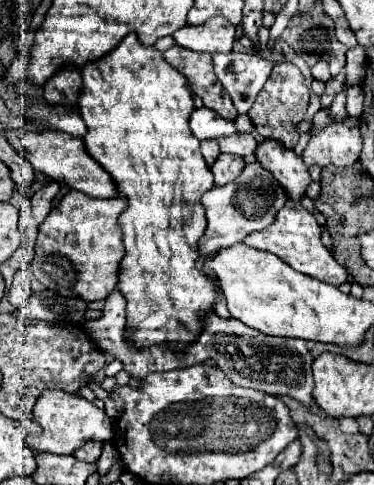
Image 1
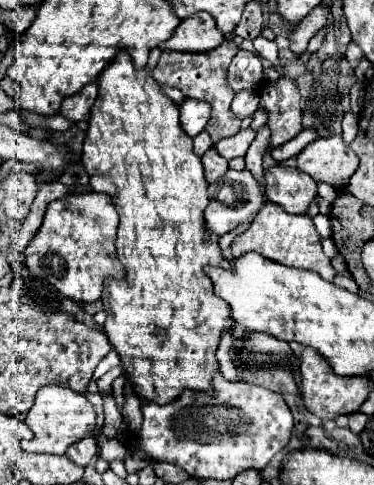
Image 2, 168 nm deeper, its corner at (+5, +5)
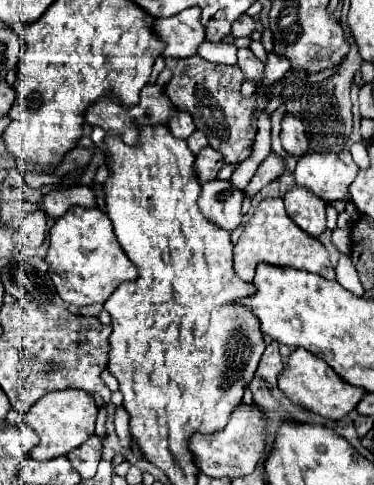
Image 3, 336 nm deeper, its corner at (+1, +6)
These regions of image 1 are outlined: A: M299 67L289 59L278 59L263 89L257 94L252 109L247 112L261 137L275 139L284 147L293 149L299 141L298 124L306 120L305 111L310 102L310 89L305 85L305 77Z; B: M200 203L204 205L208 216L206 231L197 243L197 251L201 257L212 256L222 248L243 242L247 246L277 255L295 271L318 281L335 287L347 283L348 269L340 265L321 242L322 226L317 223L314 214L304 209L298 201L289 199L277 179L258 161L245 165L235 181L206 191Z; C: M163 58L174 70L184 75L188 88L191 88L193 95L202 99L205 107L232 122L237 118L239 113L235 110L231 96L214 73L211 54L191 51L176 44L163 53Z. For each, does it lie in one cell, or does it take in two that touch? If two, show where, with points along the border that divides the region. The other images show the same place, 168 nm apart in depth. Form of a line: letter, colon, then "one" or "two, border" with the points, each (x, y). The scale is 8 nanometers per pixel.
A: one
B: two, border (289, 199), (268, 226), (251, 232), (242, 241)
C: one

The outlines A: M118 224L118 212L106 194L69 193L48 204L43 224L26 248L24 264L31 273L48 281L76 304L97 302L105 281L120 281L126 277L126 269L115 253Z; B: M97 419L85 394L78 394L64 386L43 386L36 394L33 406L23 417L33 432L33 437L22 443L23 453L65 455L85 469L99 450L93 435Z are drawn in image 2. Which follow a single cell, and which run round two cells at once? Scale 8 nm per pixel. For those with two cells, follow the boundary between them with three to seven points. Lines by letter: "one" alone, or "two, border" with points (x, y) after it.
A: one
B: two, border (93, 435), (87, 435), (74, 441), (65, 450), (65, 454)

